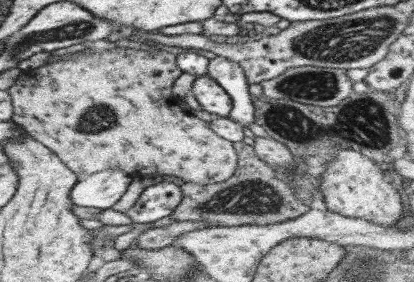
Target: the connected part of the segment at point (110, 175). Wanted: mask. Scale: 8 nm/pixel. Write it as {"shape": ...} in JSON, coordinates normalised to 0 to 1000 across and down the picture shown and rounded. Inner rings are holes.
{"shape":[[[295,599],[200,617],[174,663],[169,709],[191,734],[244,745],[271,738],[292,706],[324,628]]]}

